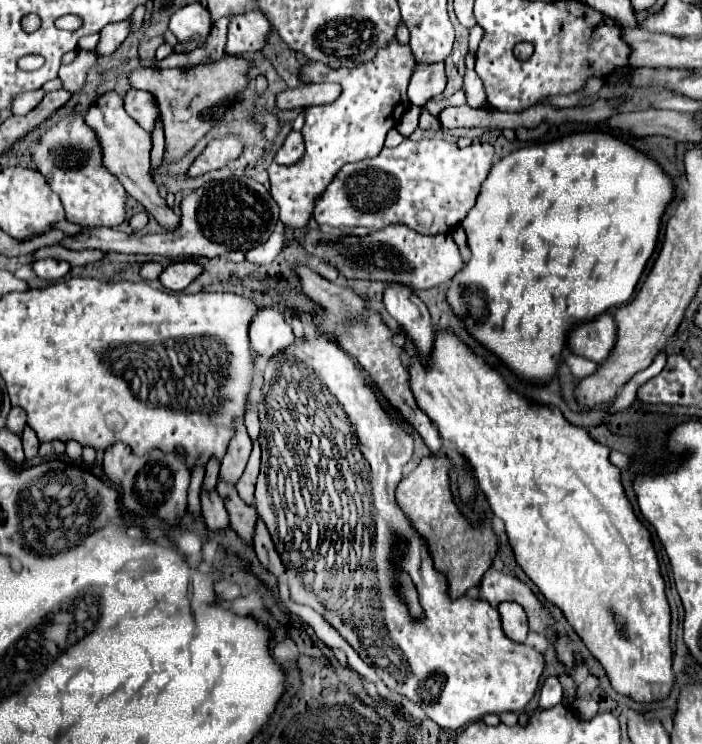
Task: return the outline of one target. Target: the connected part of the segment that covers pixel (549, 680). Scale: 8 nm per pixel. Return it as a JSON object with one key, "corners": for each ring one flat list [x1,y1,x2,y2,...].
{"corners":[[547,676,541,686,541,692,539,692,539,706,553,708,561,702,561,698,563,698,563,690,561,690,557,676]]}

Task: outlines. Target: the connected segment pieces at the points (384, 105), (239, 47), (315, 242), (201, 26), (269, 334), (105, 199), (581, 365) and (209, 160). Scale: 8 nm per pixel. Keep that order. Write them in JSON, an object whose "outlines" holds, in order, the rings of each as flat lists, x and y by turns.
{"outlines":[[[397,38,381,48,367,64,353,68,329,68,327,64,307,62,299,72,301,82,335,82,341,84,341,96,323,106,305,108,305,124,301,128,305,140,305,156,291,164,271,164,267,168,271,180,271,194,281,208,281,222,291,228,305,228,313,216,315,200,325,192,327,184,335,178,335,172,343,164,375,158,383,150,385,136,399,124,411,102,407,98,407,86,415,70,415,58,409,44,399,44]],[[249,10,245,14,231,16,225,52,227,54,259,52,265,48,271,32,273,28,269,20,259,10]],[[391,224,383,230,371,232,365,238,335,236,335,234,325,234,321,230,305,228,305,238,301,240,301,246,311,256,317,256,317,258,327,260,329,264,337,266,339,274,345,278,401,282,415,290,449,284,453,280,455,272,461,272,465,266,465,262,459,254,459,248,449,234,423,236,403,224]],[[199,2,179,8,171,16,171,20,175,20,175,36,179,44,185,44,185,48,181,50,183,54,189,54,195,48,201,48,207,36,211,34,211,26,213,26,211,14]],[[259,308,259,312,255,312,255,320,251,320,249,328,249,342,251,348,259,352,259,358,269,360,283,352,293,340,291,326,277,308]],[[81,112,63,116,55,126,47,128,47,132,43,132,29,150,35,170,41,172,51,190,59,194,65,206,65,218,69,222,81,228,115,228,125,220,127,192,119,178,103,168,99,138,95,132,91,132,91,128,87,128,85,116]],[[565,352,563,356,561,356,561,360,563,360,563,364,565,366,569,366,569,370,571,370,571,374,575,376,575,378,583,378,583,376,589,376,589,374,593,374,595,370,597,370,597,362,591,362,591,360,587,360,587,358,583,358,583,356,577,356,577,354,571,354,571,352]],[[225,136,225,138,217,138,211,140,209,146,205,148,205,152,191,164,189,168,189,176,203,176,211,170,217,170,221,166,225,166,229,160,239,158,243,152,243,144,237,136]]]}

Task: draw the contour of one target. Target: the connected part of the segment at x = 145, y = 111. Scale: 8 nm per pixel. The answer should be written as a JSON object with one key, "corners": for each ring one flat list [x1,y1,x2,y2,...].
{"corners":[[127,90,125,98,125,110,127,114,147,132,155,130,157,118,159,118,159,106,157,98,151,92,141,92,141,90]]}

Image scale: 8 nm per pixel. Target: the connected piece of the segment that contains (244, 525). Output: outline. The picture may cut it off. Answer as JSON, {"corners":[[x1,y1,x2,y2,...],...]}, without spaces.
{"corners":[[217,480,217,492,219,496,223,498,225,502,225,508,227,508,227,514,229,514,229,520,231,520,231,526,237,530,237,534,243,538,243,540,251,540,253,538,253,532,255,532,255,508,247,506,233,484,225,482,225,480]]}

